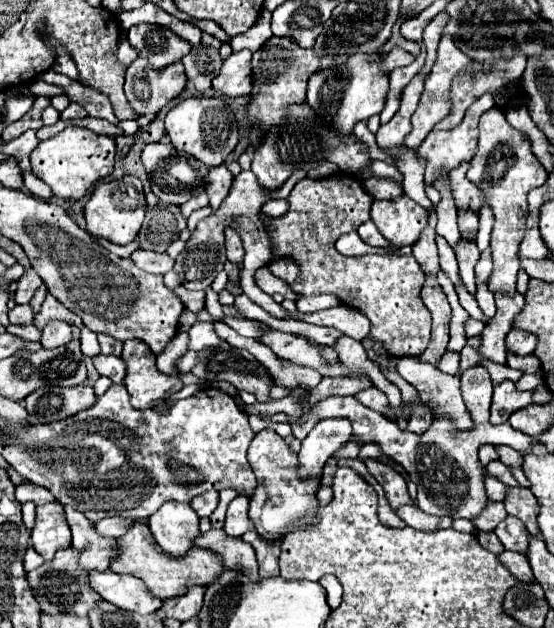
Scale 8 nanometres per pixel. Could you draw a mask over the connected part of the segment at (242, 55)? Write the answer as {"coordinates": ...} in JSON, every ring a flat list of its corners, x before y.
{"coordinates":[[242,50,224,60,220,74,212,80,212,88,224,96,244,96,252,90,252,52]]}

